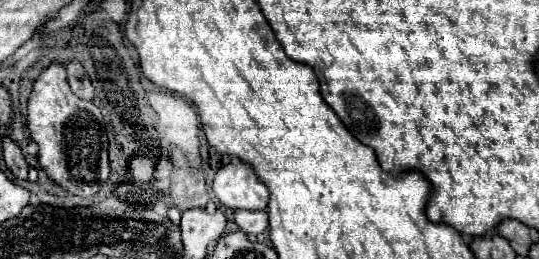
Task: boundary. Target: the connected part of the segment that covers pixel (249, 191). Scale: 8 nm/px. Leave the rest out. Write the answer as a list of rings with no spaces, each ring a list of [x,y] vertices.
[[[233,160],[221,166],[213,180],[215,196],[231,210],[265,210],[269,190],[247,162]]]

